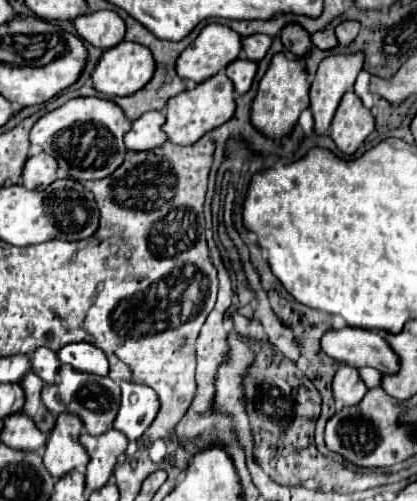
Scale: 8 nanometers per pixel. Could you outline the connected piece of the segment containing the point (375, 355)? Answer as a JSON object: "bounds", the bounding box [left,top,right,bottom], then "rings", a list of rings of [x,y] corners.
{"bounds":[321,327,399,373],"rings":[[[361,327],[329,329],[321,337],[321,349],[335,361],[351,367],[375,367],[381,373],[395,373],[399,359],[379,331],[363,331]]]}

